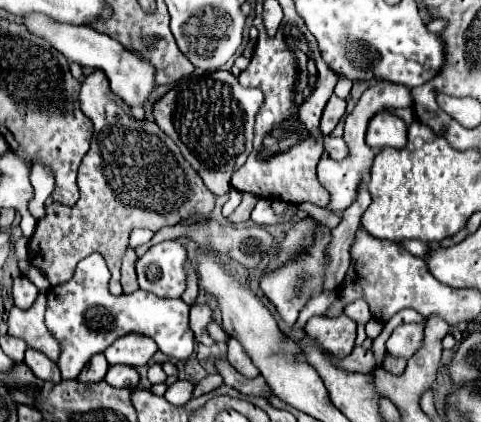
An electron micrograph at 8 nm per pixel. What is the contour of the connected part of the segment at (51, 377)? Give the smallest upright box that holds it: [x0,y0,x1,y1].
[24,347,60,383]

